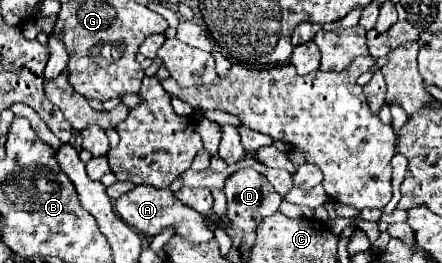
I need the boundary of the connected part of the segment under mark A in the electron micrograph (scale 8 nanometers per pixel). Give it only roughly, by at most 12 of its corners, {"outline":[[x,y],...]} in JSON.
{"outline":[[136,185],[114,209],[144,235],[174,227],[192,243],[214,237],[170,189]]}

